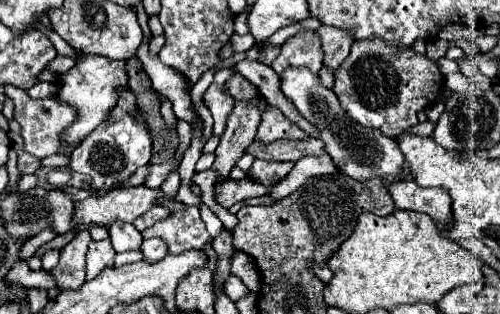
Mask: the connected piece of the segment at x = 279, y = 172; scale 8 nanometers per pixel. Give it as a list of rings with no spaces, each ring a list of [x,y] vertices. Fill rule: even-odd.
[[[255,160],[247,174],[253,180],[257,180],[259,184],[271,188],[277,182],[281,182],[291,170],[293,170],[291,162],[263,162],[263,160]]]

